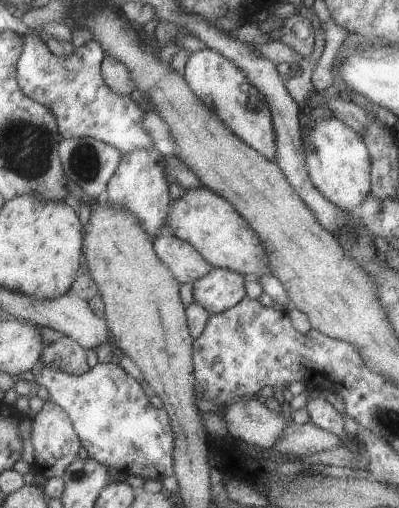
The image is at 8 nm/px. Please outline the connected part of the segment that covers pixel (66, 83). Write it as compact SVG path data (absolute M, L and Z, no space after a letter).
M39 33L23 35L23 47L17 61L17 83L23 95L45 105L57 119L57 129L63 139L89 137L117 147L121 153L135 149L151 149L151 135L143 129L145 111L141 111L129 97L111 91L103 83L101 63L105 53L97 41L87 41L75 49L73 55L61 59L49 51Z

